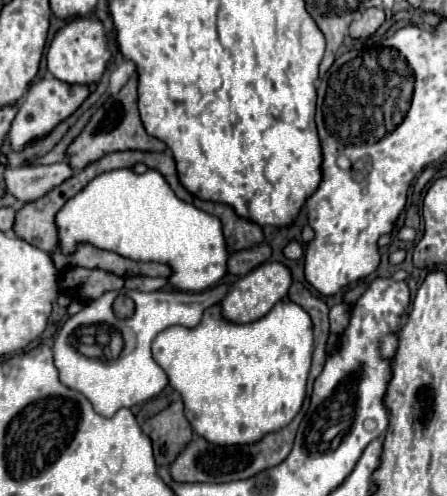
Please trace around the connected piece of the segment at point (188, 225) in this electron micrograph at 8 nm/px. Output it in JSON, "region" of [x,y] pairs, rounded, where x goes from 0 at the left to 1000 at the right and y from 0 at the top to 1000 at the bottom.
{"region":[[[260,341],[210,357],[130,425],[125,454],[143,510],[161,510],[174,490],[206,490],[300,526],[376,530],[398,546],[398,571],[385,575],[407,587],[456,587],[506,554],[510,506],[492,442],[403,405],[345,341],[318,353]]]}

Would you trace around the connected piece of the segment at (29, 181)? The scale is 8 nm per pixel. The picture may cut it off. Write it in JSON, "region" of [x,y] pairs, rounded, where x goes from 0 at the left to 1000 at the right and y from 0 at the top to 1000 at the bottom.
{"region":[[[121,329],[121,333],[85,333],[72,341],[9,341],[9,365],[18,389],[36,401],[67,409],[98,397],[107,385],[143,369],[161,353],[152,329]]]}

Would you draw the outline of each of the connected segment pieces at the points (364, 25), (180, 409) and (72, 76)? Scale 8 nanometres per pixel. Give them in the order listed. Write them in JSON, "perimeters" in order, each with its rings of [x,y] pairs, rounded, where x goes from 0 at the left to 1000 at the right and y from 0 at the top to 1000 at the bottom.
{"perimeters":[[[[832,14],[832,18],[814,22],[814,30],[783,50],[783,71],[796,75],[796,79],[819,79],[819,75],[828,75],[855,46],[859,46],[859,18]]],[[[398,804],[362,833],[336,841],[318,869],[336,881],[349,938],[376,942],[430,885],[430,861],[412,841],[412,813]]],[[[206,30],[157,38],[139,58],[130,58],[130,67],[121,71],[112,99],[103,107],[107,143],[125,159],[134,159],[143,167],[188,167],[188,171],[219,167],[246,115],[251,115],[251,107],[242,103],[233,50],[224,38],[215,38]]]]}

